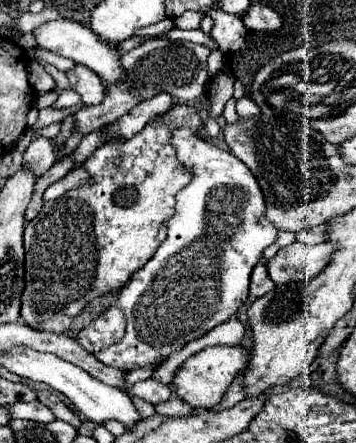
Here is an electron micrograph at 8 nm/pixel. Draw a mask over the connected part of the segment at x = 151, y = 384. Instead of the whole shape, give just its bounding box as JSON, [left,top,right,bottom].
[127,379,171,405]

